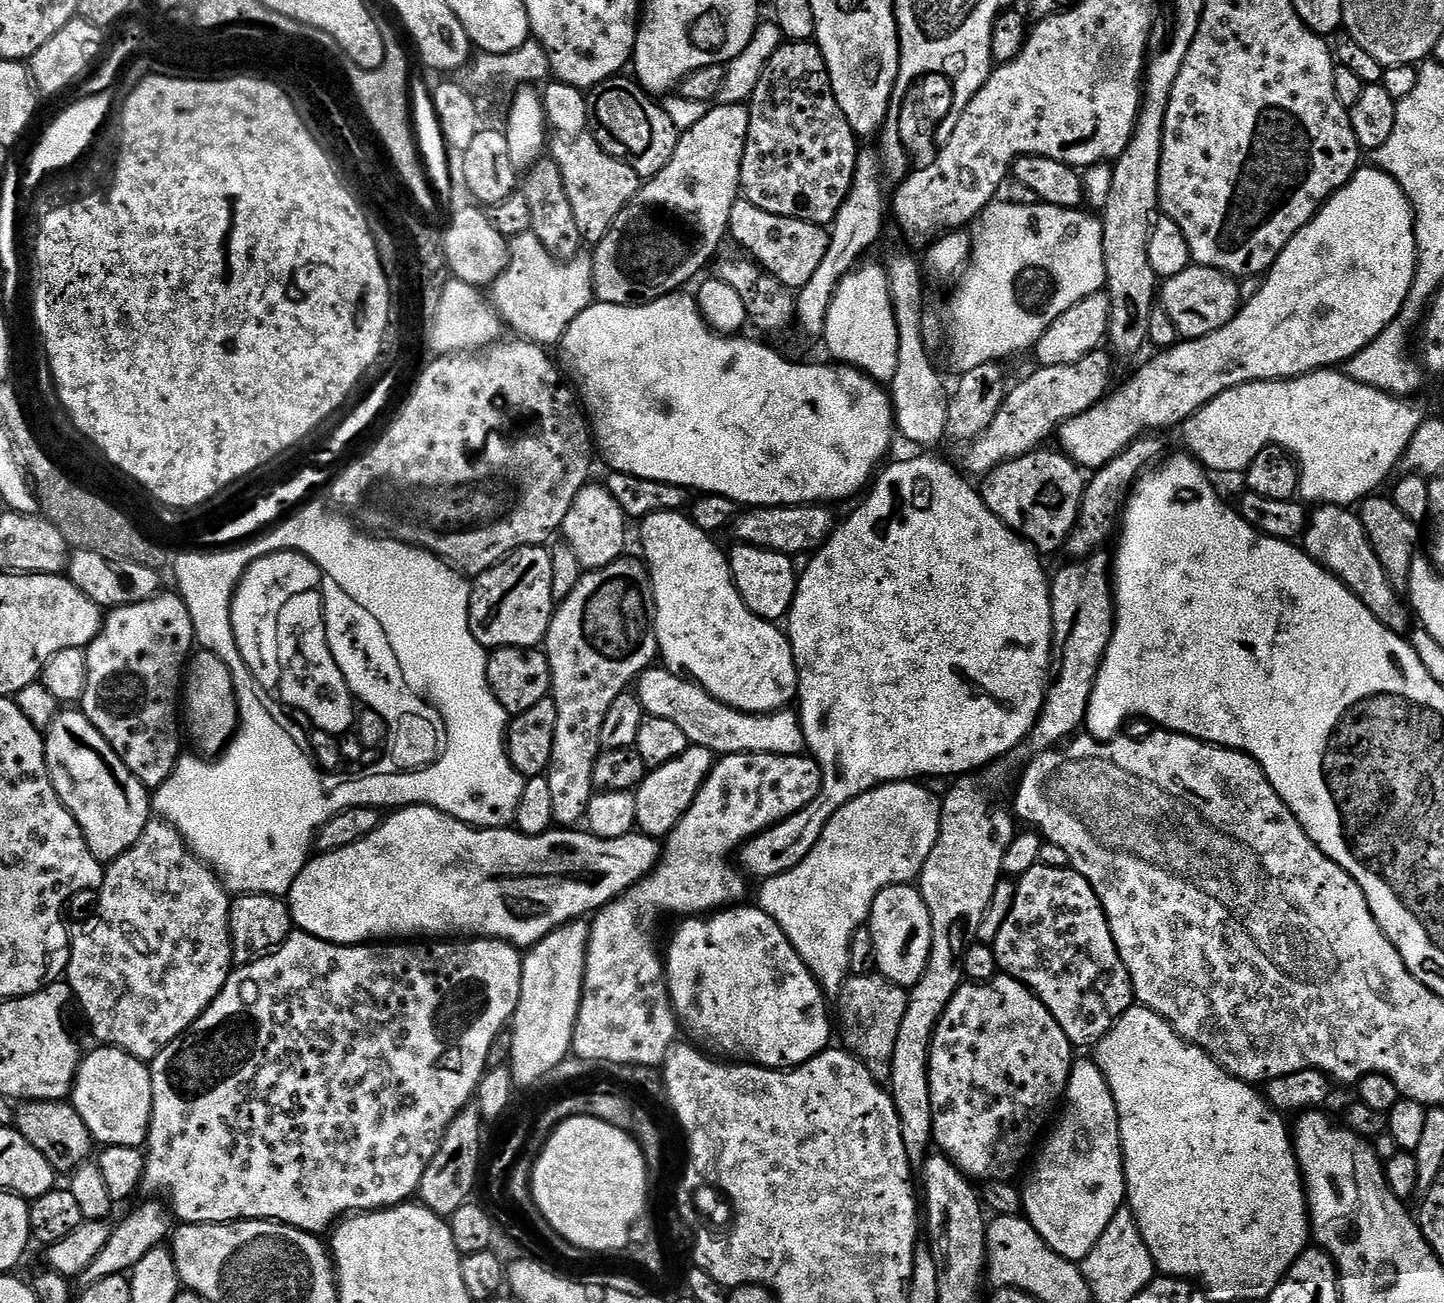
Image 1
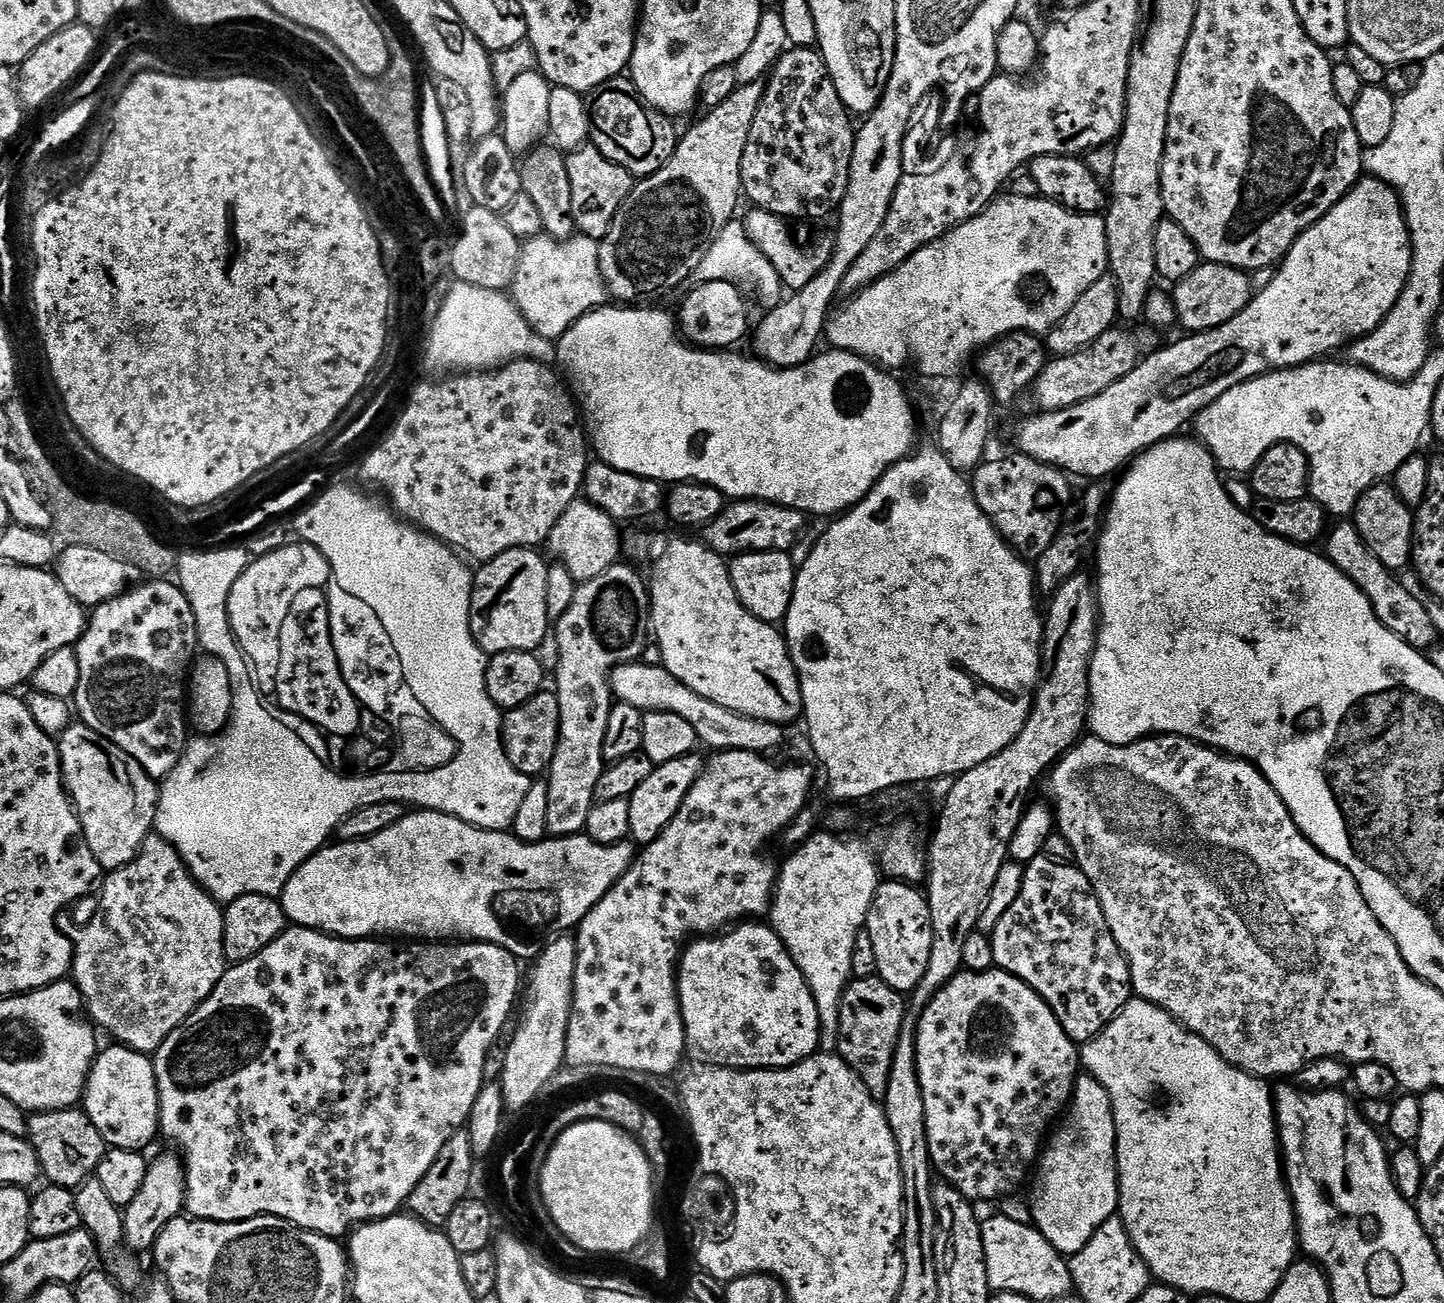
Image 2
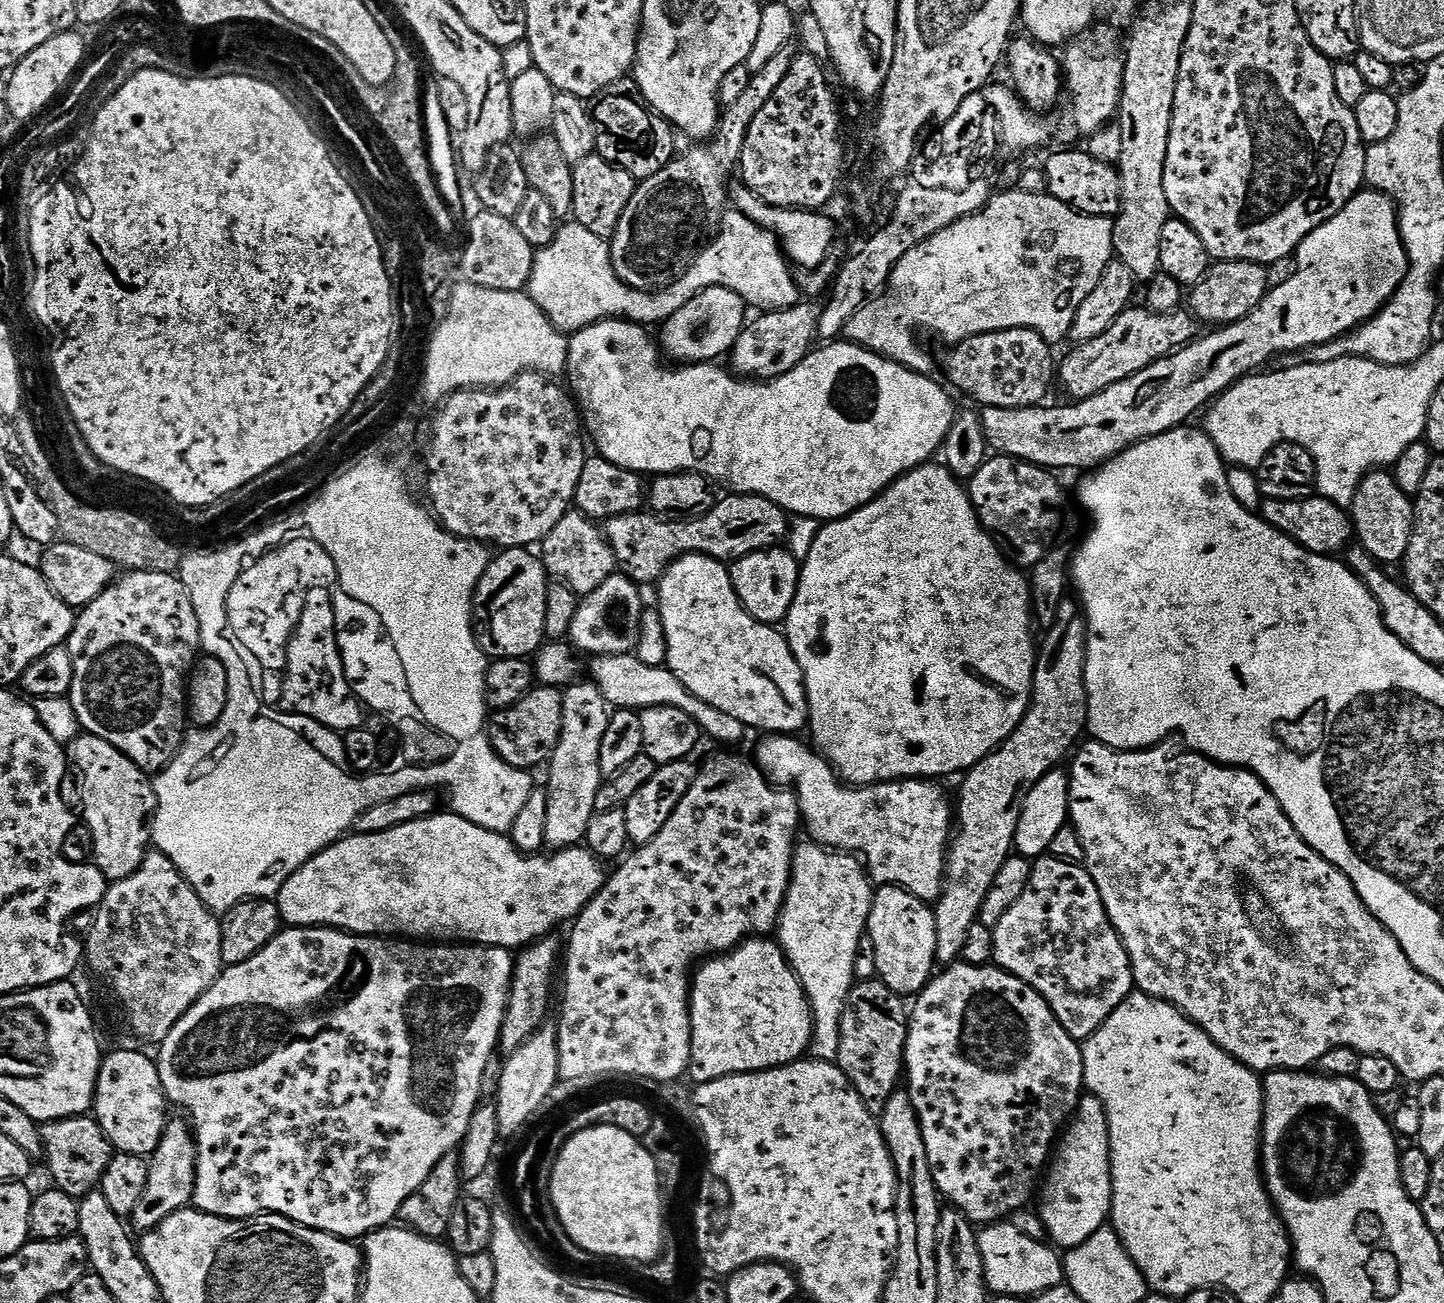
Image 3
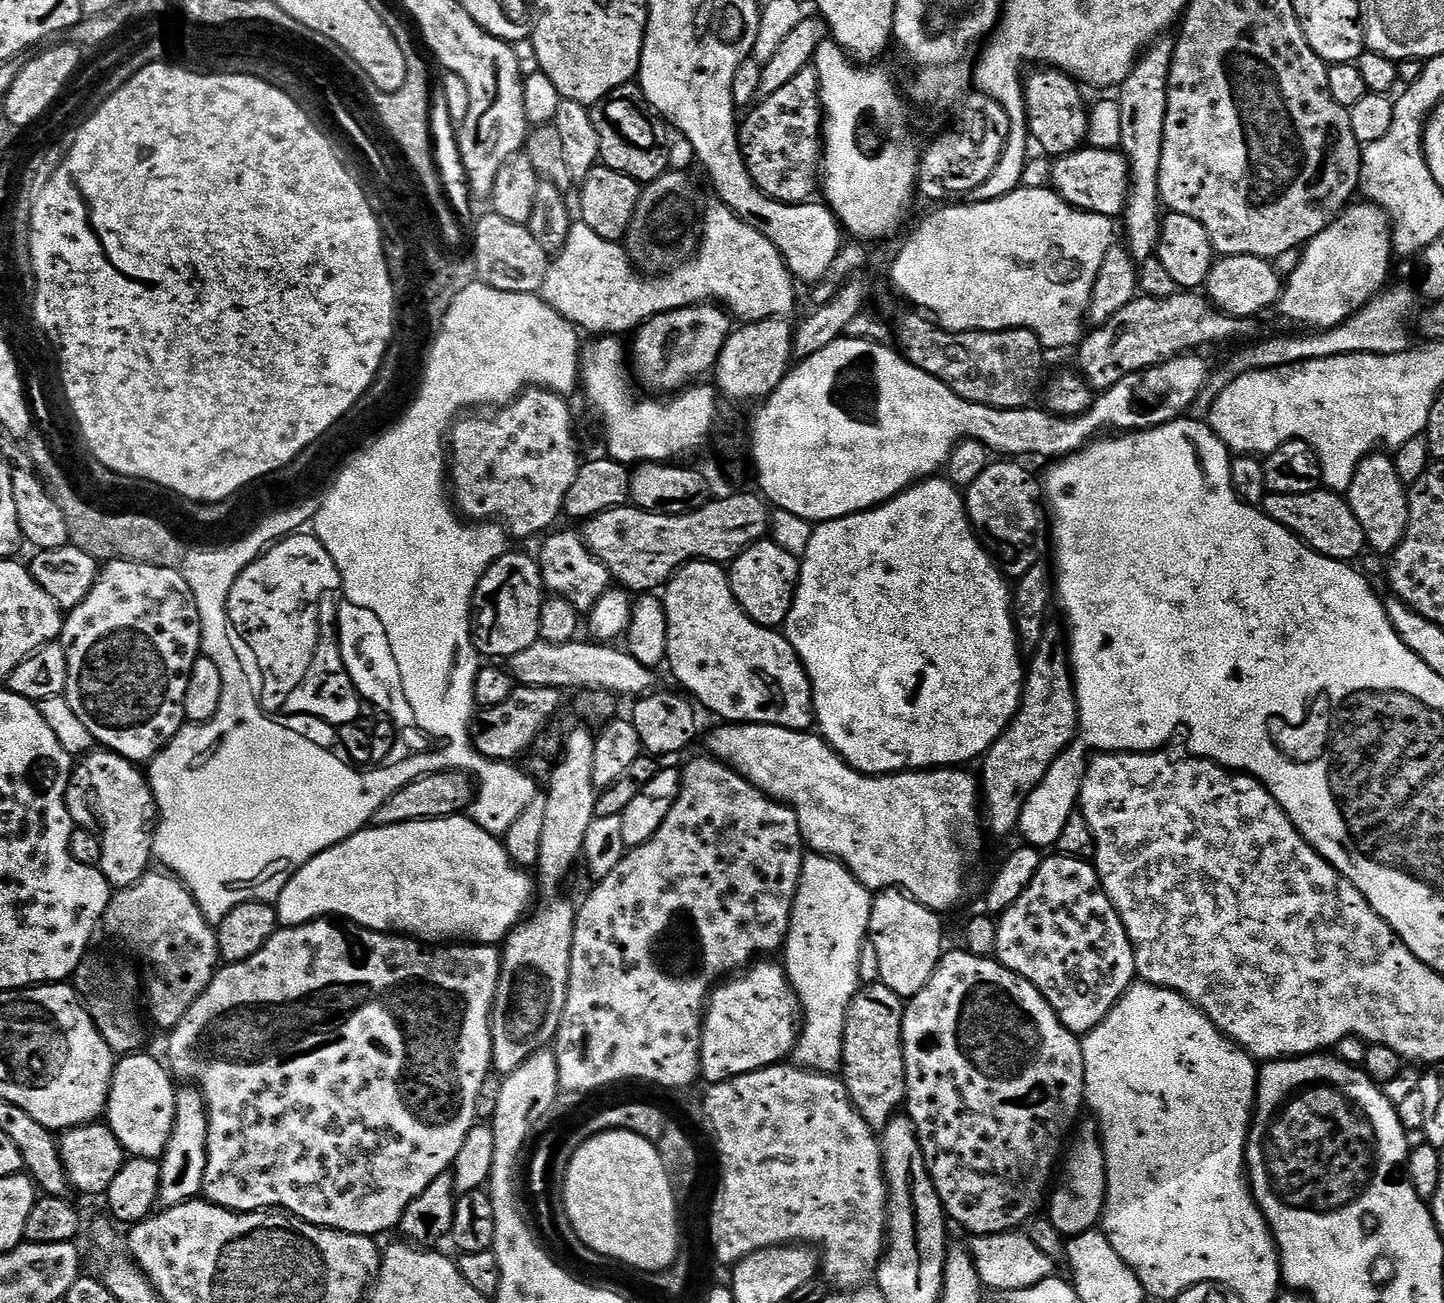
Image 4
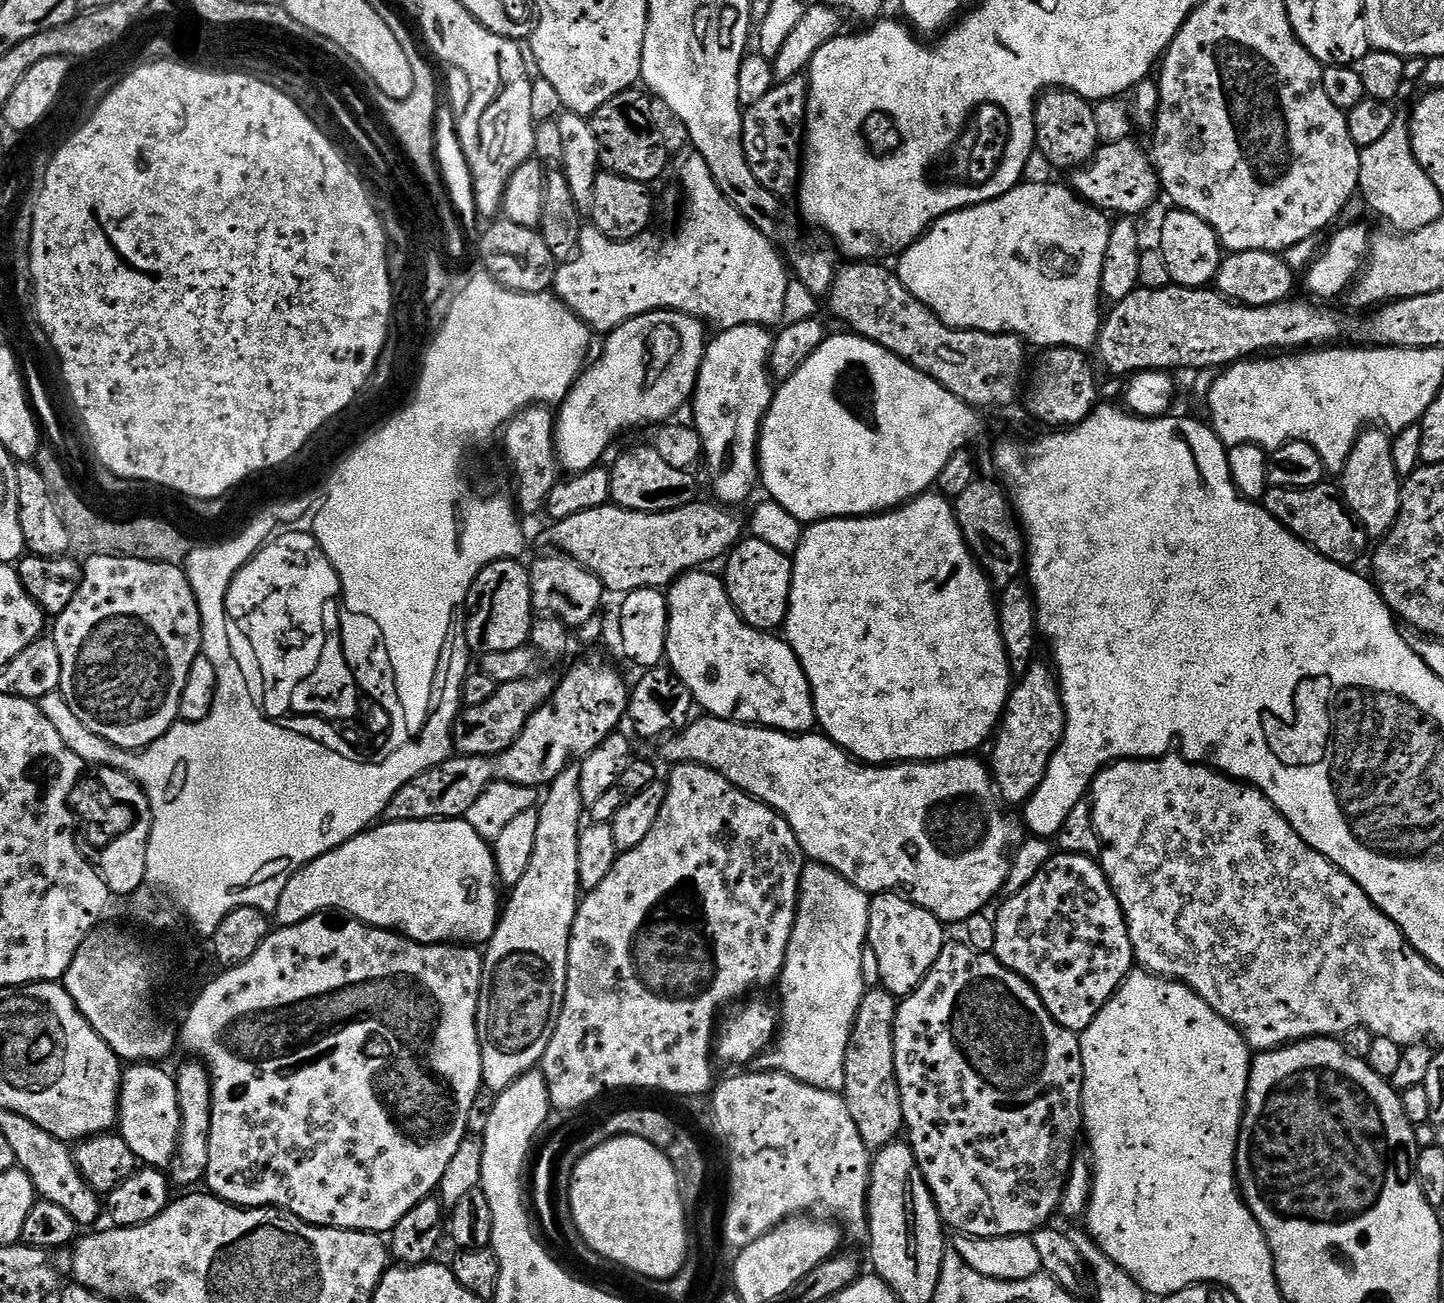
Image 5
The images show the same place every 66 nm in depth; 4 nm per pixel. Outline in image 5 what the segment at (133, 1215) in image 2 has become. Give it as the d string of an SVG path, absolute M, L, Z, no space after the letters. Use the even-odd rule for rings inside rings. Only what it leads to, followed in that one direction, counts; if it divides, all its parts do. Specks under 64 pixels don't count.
M188 1058L188 1061L181 1066L180 1069L175 1069L174 1079L176 1081L176 1089L178 1090L178 1110L180 1111L180 1137L178 1138L178 1146L176 1147L176 1157L172 1159L172 1166L170 1169L170 1180L177 1189L188 1190L191 1184L196 1184L205 1179L208 1174L208 1163L210 1162L210 1126L212 1125L212 1076L208 1073L207 1067L199 1059Z

